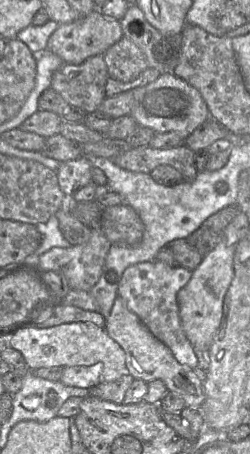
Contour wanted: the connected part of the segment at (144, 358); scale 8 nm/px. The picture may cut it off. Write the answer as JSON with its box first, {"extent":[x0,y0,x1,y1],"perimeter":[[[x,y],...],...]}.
{"extent":[105,294,205,408],"perimeter":[[[118,294],[108,317],[105,318],[105,330],[124,350],[128,374],[134,379],[147,383],[161,380],[168,391],[182,398],[186,406],[200,408],[205,400],[203,382],[198,373],[187,365],[182,365],[173,356],[171,350],[152,335],[138,316],[130,311]]]}

